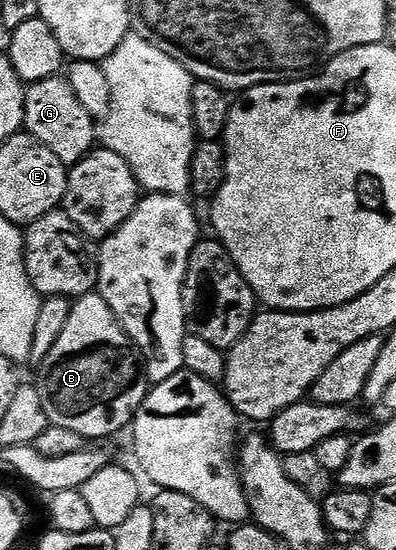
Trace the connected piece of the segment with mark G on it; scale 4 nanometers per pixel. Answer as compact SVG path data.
M61 74L43 78L26 87L23 128L28 135L47 146L47 150L51 150L51 154L55 154L55 158L59 158L59 162L66 166L79 163L87 153L94 151L95 141L99 136L91 114L83 110L79 98L75 98L75 90L71 90L68 79Z

